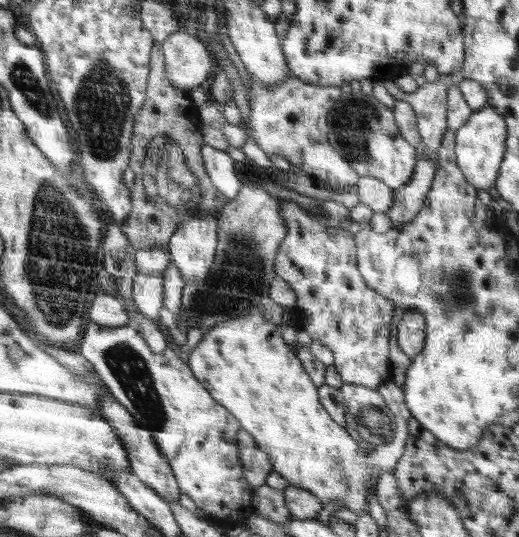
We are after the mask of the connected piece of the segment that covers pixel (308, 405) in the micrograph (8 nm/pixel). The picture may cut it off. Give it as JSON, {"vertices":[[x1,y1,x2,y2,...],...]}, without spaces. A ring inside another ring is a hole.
{"vertices":[[247,314,205,331,196,348,189,352,187,365,191,368,194,378,203,384,212,398,229,410,230,414,240,421,240,428,248,432,256,441,257,447,270,456,272,470,285,477,288,484,311,490,322,504,339,499,344,508,349,508,357,516,362,511,368,513,367,498,377,494,376,484,379,476,382,473,394,472,406,446,408,419,411,414,404,402,403,387,396,385,393,380,388,380,377,388,387,407,393,411,397,424,396,432,390,442,380,446,373,445,370,450,364,449,354,440,352,434,336,424,326,412,320,403,317,386,298,359,296,347,283,339,281,325,269,322,260,314]]}

